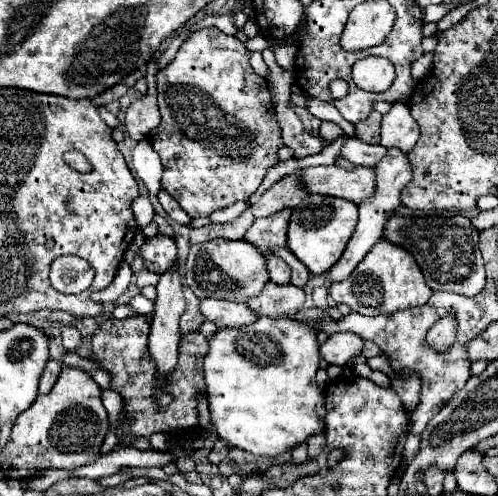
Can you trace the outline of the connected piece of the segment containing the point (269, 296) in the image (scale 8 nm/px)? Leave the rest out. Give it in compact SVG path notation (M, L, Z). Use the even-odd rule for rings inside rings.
M267 282L265 288L261 290L259 296L249 298L249 306L259 314L259 316L269 316L269 318L277 318L277 316L291 316L295 318L297 312L301 310L305 302L305 292L303 288L297 288L293 284L271 284Z

